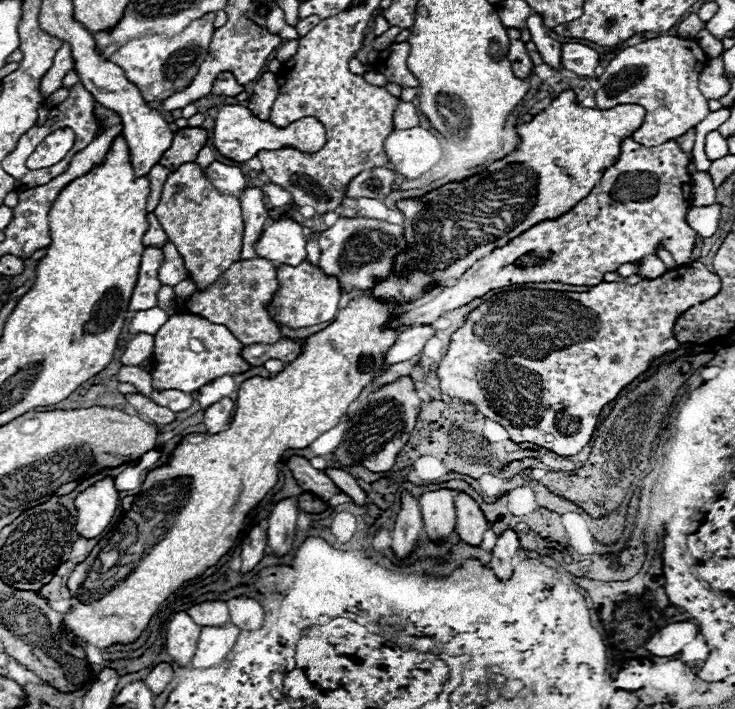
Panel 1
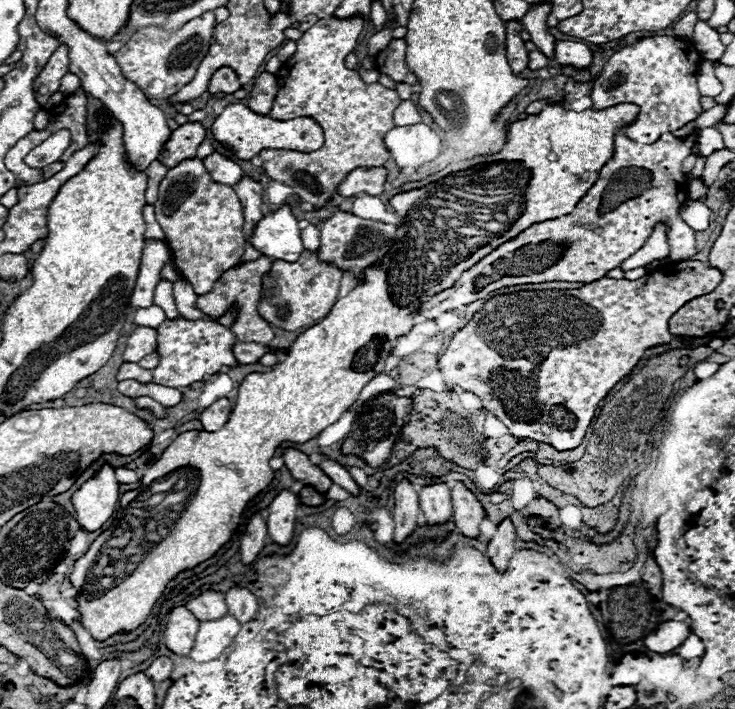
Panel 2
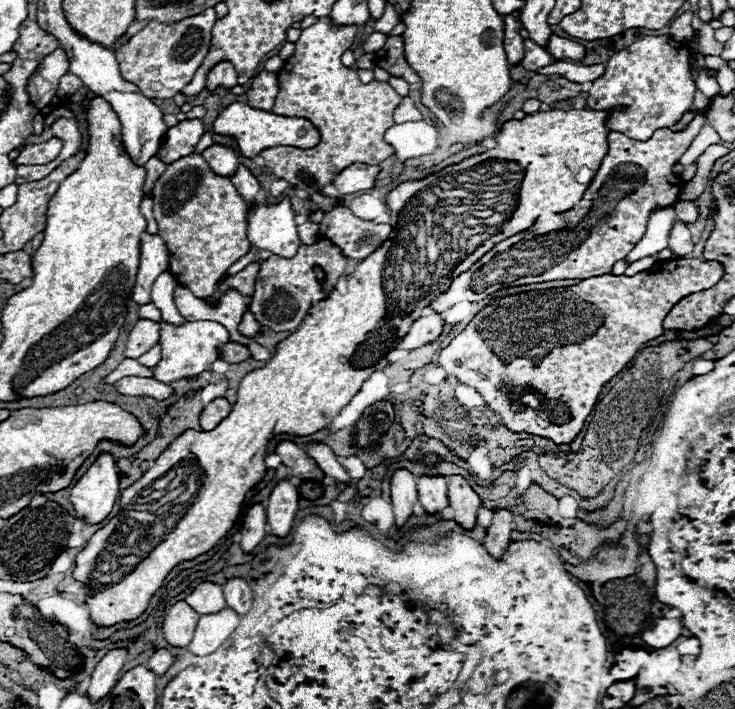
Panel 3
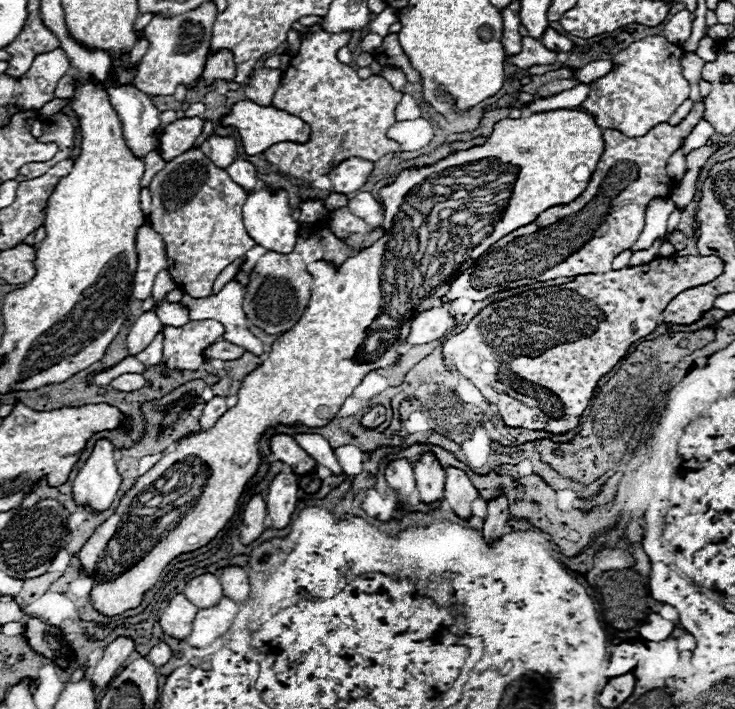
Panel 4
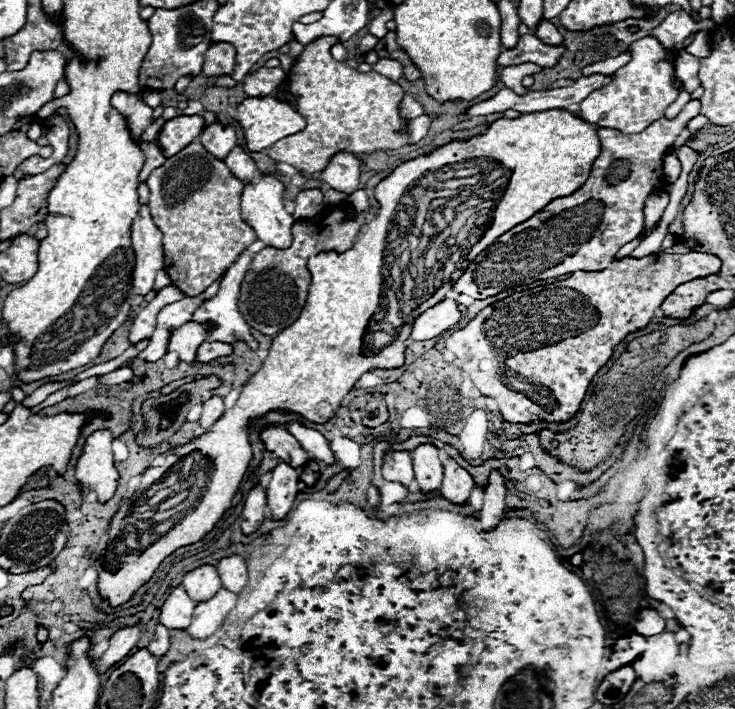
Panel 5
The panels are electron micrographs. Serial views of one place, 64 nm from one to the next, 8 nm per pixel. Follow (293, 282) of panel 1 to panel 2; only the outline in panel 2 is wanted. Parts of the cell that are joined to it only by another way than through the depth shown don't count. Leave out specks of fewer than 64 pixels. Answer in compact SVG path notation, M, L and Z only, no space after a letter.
M304 250L300 260L288 264L284 260L274 260L270 272L264 276L262 298L258 302L258 314L276 328L298 330L304 328L318 318L326 316L332 304L338 298L338 282L342 278L342 270L334 264L318 260L318 250Z

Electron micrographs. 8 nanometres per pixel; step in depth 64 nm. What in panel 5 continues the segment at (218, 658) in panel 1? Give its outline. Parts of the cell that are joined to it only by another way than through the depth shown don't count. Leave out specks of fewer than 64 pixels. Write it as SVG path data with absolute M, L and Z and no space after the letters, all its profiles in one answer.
M220 588L208 602L196 602L188 632L196 638L206 638L222 624L224 616L234 608L234 604L236 594L228 592L226 588Z

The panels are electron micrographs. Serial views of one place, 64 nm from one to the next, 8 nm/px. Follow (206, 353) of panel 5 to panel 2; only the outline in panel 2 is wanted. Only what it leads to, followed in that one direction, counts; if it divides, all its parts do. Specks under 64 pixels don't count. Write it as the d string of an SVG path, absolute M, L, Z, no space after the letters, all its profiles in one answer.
M236 342L232 346L232 354L236 356L238 364L250 364L250 362L258 362L258 358L268 352L266 346L256 344L256 342Z

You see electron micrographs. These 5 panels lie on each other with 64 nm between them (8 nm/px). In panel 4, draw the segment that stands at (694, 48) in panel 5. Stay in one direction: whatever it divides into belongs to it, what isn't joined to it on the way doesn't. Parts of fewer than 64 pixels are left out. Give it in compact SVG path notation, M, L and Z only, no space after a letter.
M702 36L702 40L698 42L698 48L694 50L694 54L700 56L704 62L710 62L710 60L716 58L716 52L712 48L714 48L714 40L710 36Z

